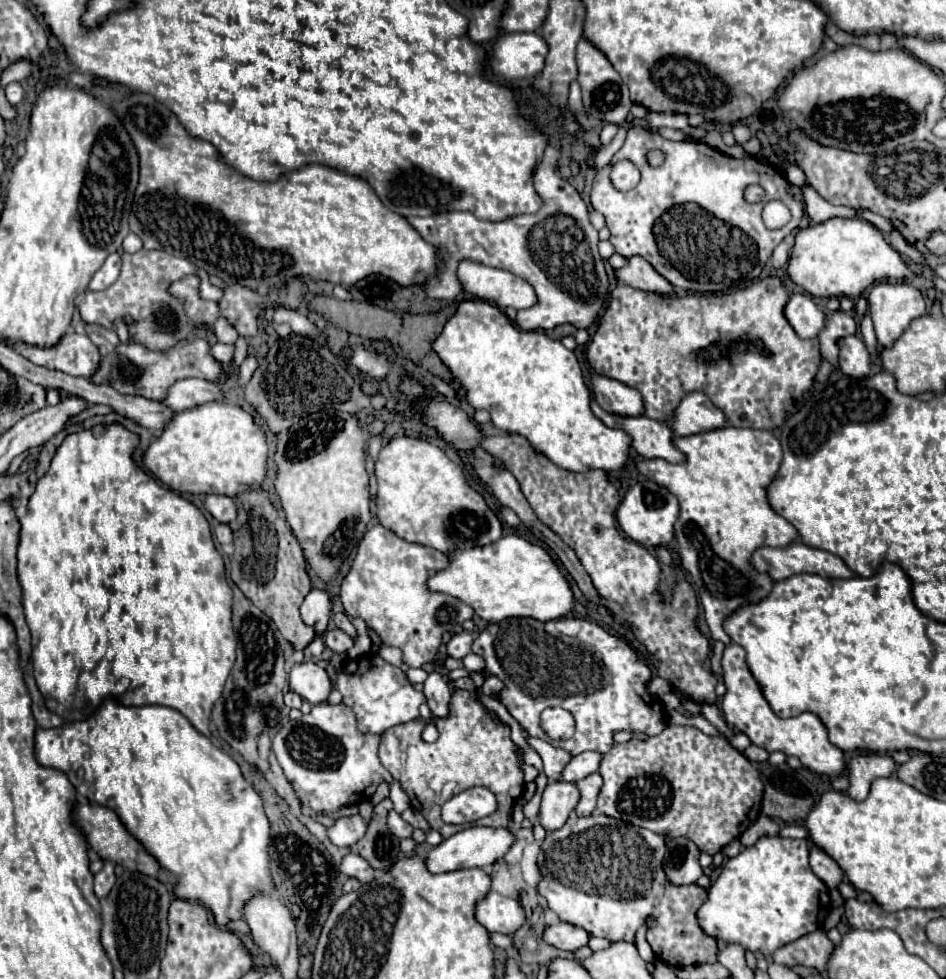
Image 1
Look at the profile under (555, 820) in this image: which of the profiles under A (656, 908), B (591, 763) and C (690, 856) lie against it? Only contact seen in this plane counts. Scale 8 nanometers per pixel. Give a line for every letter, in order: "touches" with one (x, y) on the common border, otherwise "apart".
A: touches (563, 825)
B: touches (566, 781)
C: apart

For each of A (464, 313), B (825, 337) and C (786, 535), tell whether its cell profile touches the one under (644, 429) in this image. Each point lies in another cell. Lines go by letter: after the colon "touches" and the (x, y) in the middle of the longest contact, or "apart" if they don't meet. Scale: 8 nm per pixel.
A: touches (608, 426)
B: apart
C: touches (668, 460)

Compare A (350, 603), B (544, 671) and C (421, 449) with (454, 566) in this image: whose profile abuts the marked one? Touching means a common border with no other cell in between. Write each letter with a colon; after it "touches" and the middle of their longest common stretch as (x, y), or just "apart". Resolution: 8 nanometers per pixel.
A: touches (446, 592)
B: touches (530, 617)
C: touches (477, 546)

